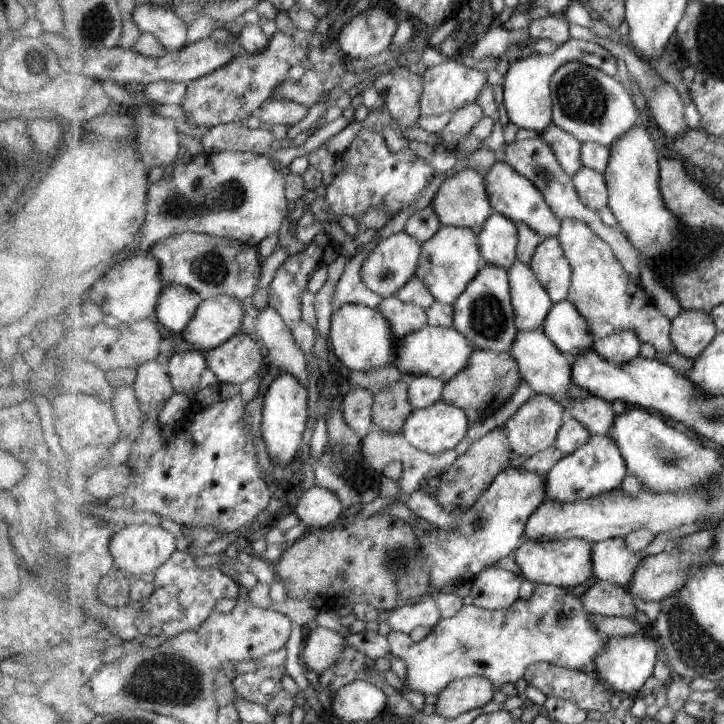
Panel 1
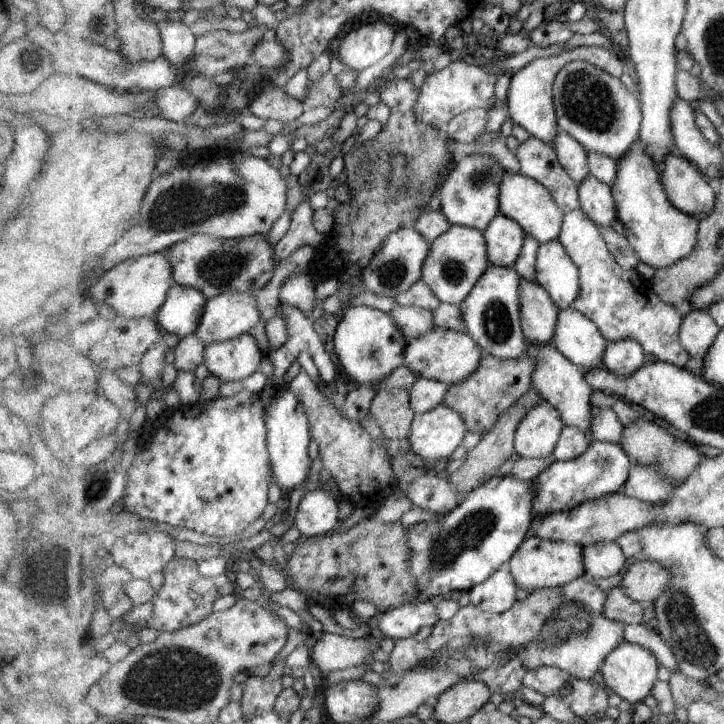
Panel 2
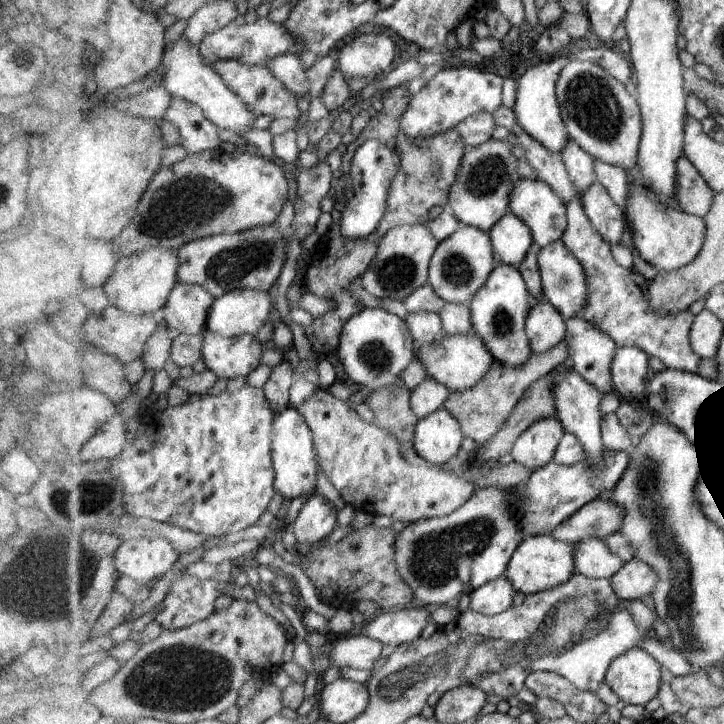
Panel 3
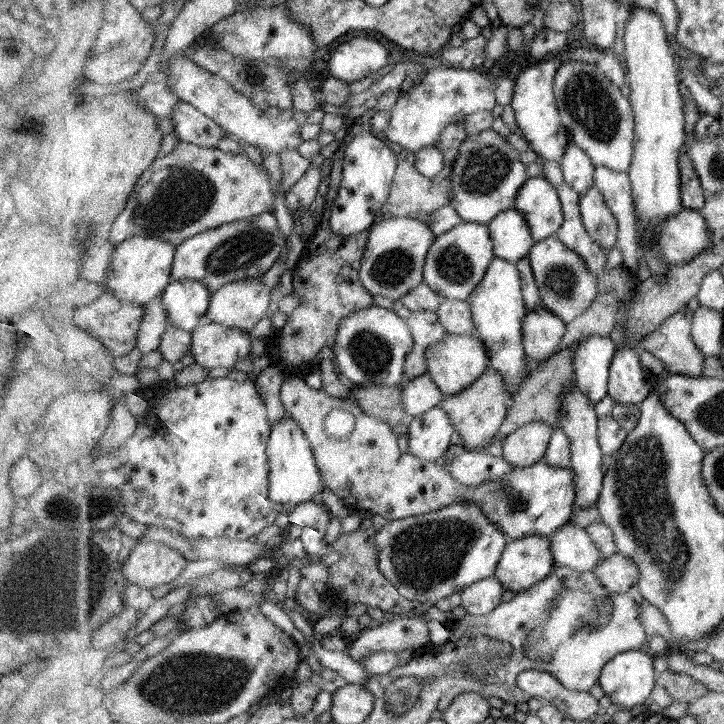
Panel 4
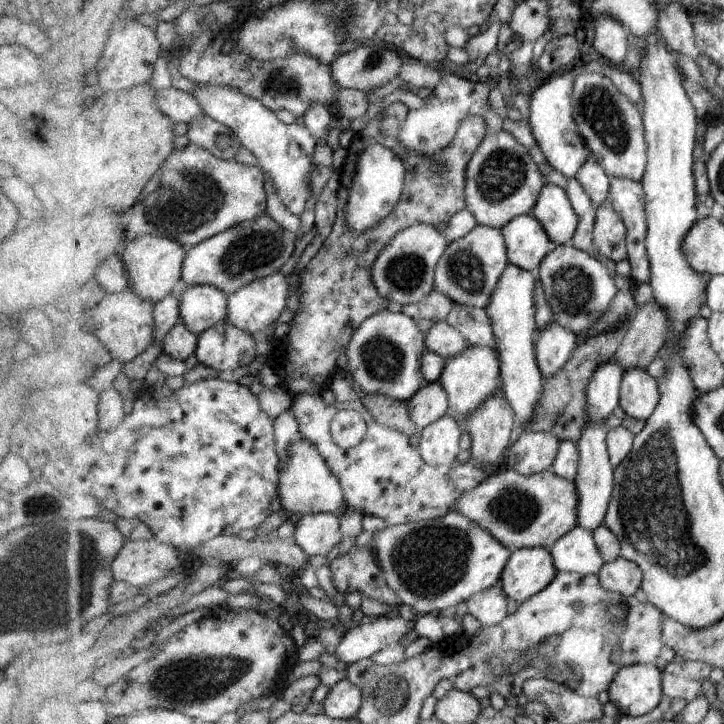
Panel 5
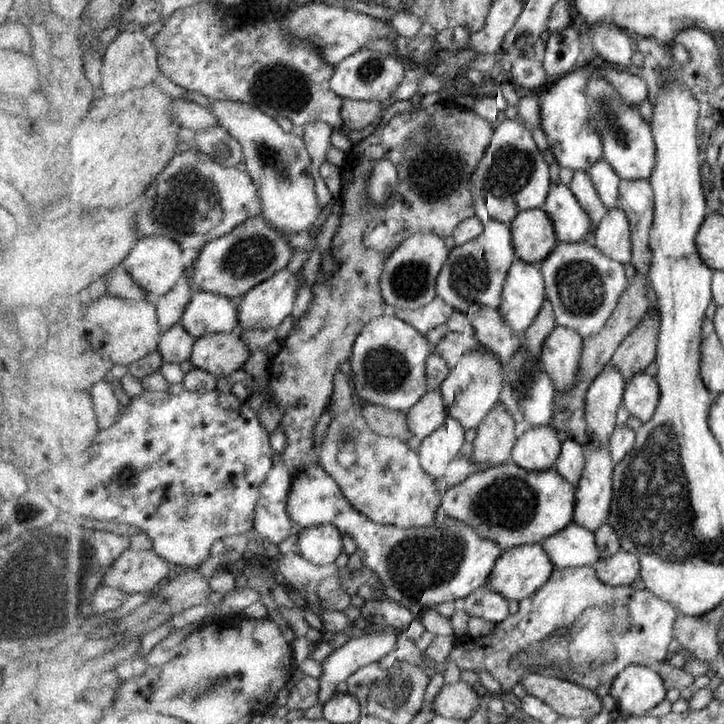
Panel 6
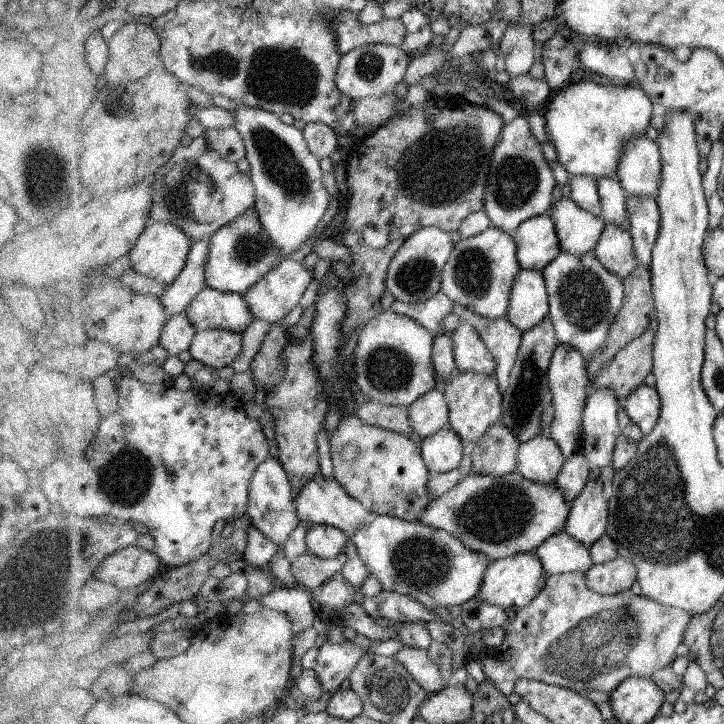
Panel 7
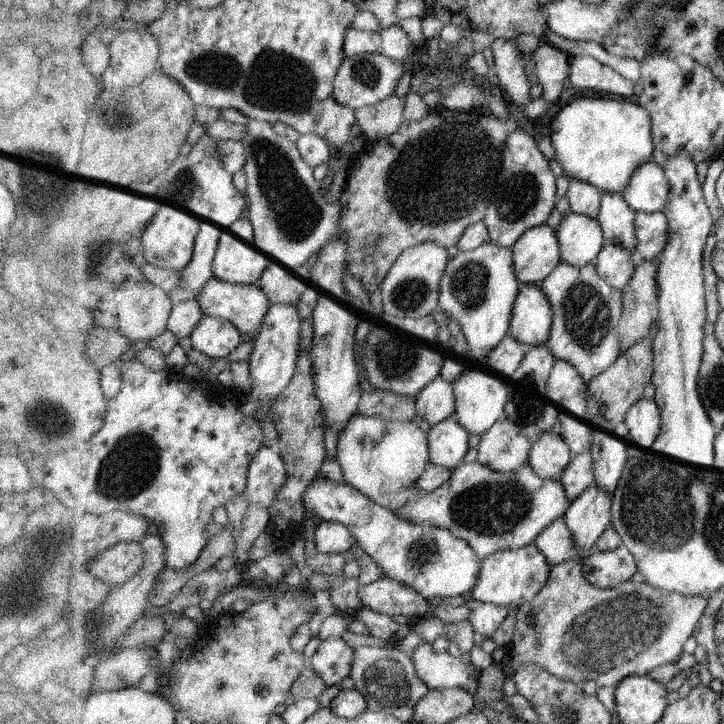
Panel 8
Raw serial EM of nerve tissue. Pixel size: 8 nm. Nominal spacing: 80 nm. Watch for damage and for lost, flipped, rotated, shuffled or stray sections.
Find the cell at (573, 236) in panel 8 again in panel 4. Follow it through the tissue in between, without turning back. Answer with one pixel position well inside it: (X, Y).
(539, 200)

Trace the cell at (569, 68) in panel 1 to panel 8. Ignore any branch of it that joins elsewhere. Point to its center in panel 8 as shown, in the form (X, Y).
(649, 189)

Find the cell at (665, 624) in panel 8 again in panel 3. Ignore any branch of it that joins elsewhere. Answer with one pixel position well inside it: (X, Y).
(577, 629)

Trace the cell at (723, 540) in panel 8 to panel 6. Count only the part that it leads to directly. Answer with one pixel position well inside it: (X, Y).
(676, 506)

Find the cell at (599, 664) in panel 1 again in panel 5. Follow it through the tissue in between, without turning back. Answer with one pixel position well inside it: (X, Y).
(637, 691)

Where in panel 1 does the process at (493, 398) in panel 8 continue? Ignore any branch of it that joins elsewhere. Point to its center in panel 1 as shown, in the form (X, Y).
(441, 352)

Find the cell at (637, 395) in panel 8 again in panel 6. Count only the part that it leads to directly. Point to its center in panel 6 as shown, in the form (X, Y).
(641, 350)

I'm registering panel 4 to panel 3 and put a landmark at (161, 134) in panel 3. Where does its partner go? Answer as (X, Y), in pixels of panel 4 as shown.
(153, 129)

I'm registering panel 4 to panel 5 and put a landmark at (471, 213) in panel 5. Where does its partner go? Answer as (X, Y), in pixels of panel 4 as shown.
(463, 208)

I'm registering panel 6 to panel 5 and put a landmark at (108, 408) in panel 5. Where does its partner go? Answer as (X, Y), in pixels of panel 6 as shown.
(106, 414)

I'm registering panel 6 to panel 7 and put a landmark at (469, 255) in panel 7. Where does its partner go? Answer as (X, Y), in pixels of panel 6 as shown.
(467, 261)

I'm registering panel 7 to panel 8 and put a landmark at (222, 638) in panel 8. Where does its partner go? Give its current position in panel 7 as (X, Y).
(220, 643)

